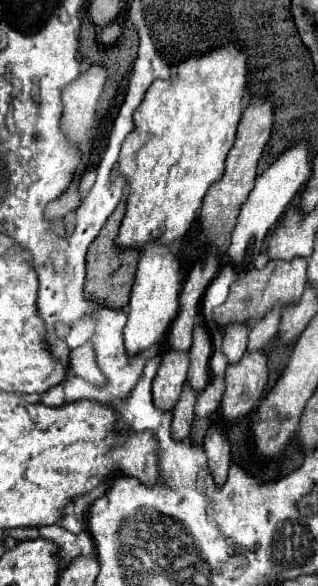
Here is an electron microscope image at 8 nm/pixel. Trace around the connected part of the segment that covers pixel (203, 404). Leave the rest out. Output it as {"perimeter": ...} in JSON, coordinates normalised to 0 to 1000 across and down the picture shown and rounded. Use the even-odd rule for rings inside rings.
{"perimeter":[[[667,645],[654,659],[623,672],[616,713],[660,710],[673,700],[686,700],[698,676],[704,676],[704,645]]]}

